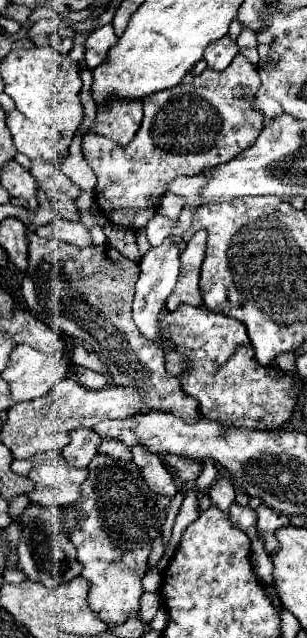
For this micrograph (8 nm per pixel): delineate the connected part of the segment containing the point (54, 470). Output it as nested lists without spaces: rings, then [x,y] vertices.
[[[53,460],[37,466],[29,472],[35,488],[29,492],[29,500],[37,504],[73,504],[81,500],[81,484],[87,474],[75,474],[79,468],[65,464],[65,460]]]

